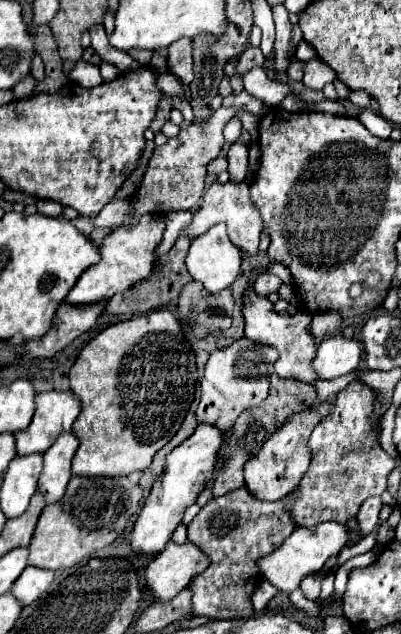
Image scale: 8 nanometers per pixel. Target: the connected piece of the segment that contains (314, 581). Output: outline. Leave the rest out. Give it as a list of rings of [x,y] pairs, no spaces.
[[[314,574],[314,576],[310,576],[310,578],[304,578],[304,582],[300,584],[300,588],[302,588],[302,592],[304,592],[304,596],[306,596],[308,600],[318,602],[320,584],[322,584],[324,578],[326,578],[326,576],[322,576],[322,574]]]

